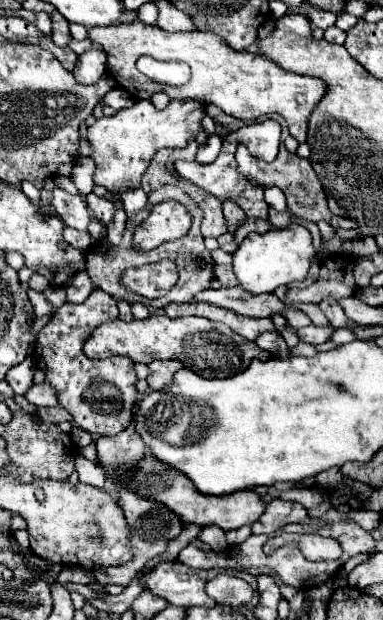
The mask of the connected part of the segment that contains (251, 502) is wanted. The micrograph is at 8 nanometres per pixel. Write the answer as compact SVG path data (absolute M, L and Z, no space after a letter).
M150 453L146 455L142 467L138 469L138 475L132 475L128 479L114 477L114 481L118 481L118 479L122 483L128 483L140 495L146 495L148 499L166 503L166 507L170 507L174 513L182 515L184 523L196 523L200 527L218 525L222 531L230 531L230 529L242 527L242 525L252 525L266 511L262 495L258 495L256 491L236 491L234 495L222 495L222 499L210 499L206 495L198 495L198 491L194 491L194 487L190 487L190 481L184 475L178 475L178 471L170 471L170 467L162 467L162 463L154 463L154 459L150 459Z

